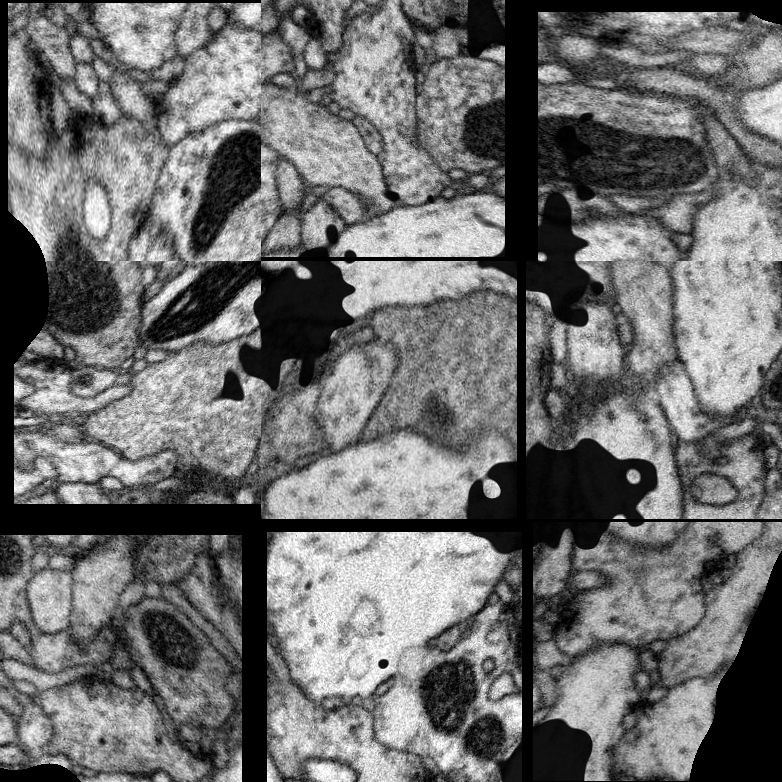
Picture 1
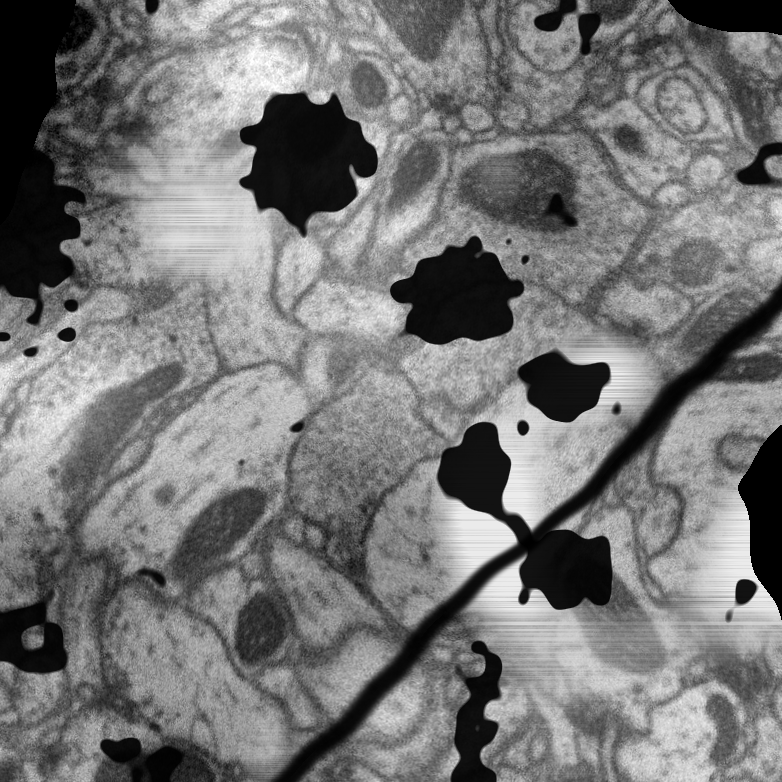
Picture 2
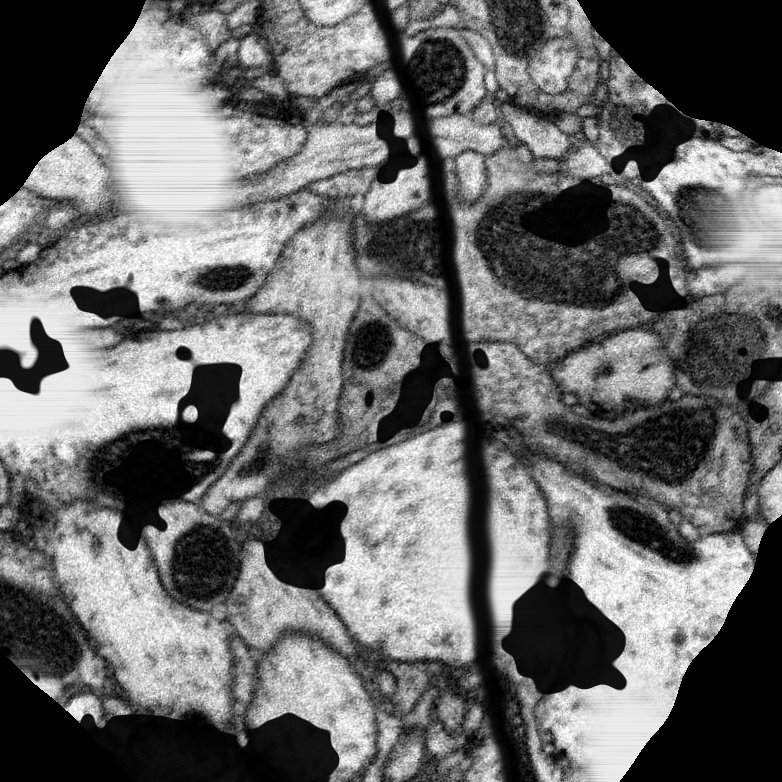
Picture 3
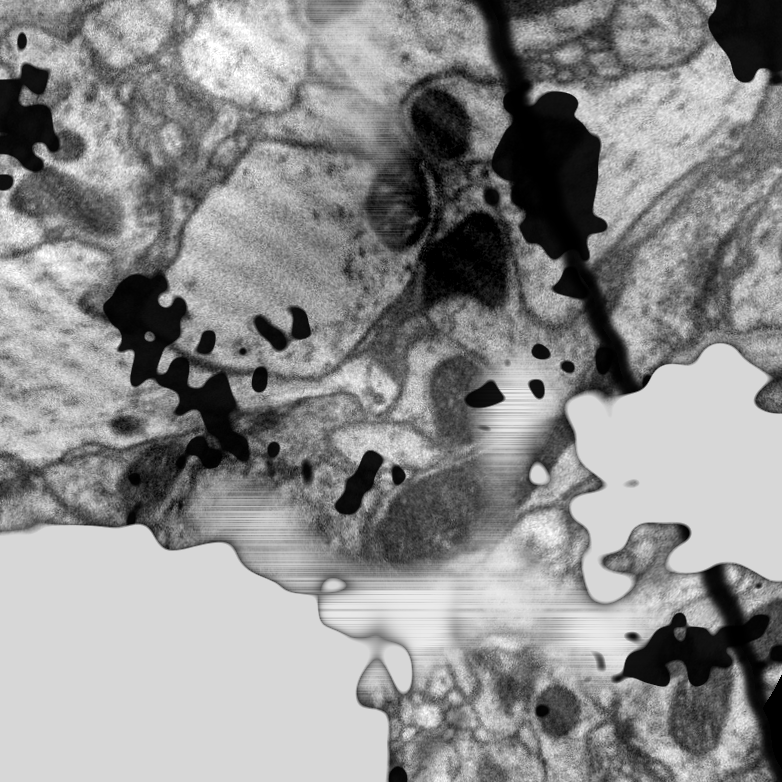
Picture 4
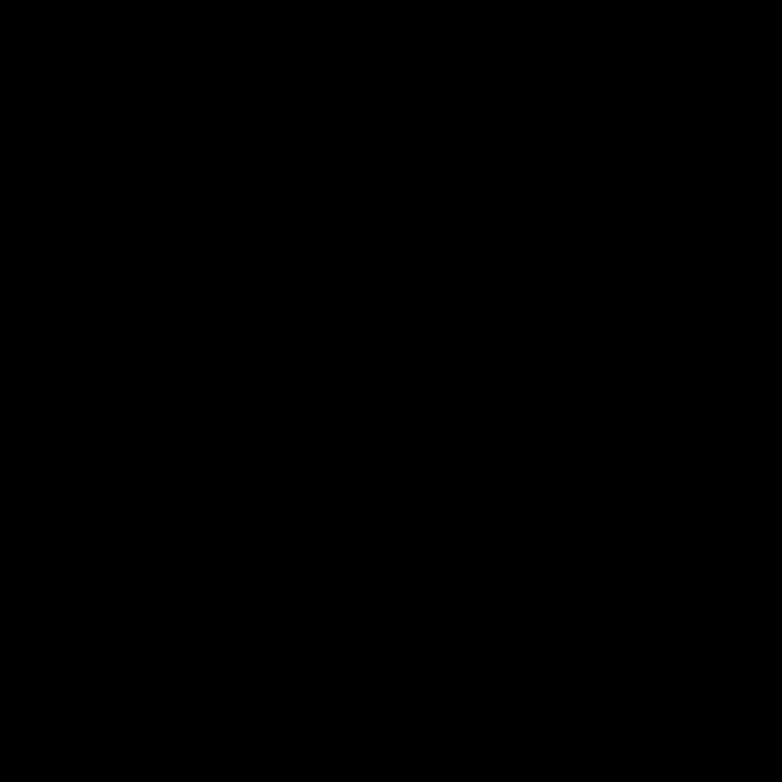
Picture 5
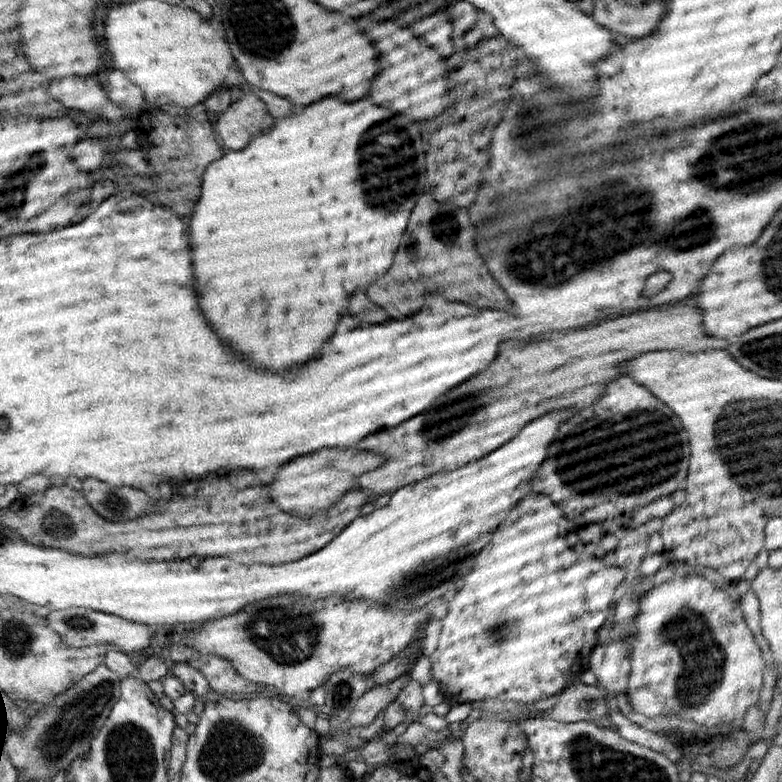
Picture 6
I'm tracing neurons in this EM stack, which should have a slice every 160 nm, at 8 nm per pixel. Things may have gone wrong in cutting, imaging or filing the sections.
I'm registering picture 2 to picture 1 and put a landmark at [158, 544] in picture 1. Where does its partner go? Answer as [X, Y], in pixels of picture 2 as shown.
[662, 277]

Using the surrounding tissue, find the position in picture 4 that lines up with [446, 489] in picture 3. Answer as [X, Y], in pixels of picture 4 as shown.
[333, 293]

